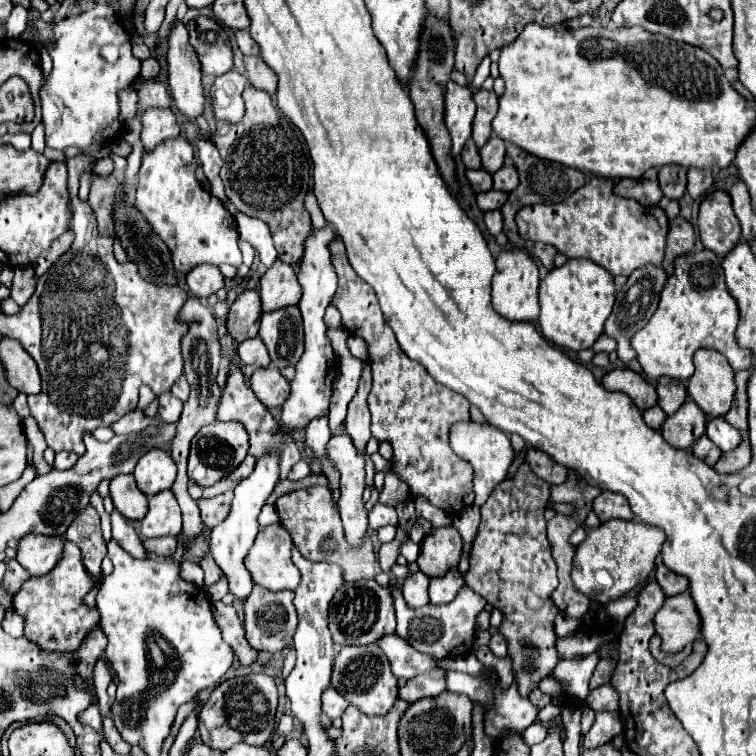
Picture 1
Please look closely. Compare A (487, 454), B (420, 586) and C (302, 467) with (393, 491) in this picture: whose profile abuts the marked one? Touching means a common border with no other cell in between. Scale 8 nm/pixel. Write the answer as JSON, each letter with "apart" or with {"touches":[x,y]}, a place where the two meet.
{"A":"apart","B":"apart","C":"apart"}

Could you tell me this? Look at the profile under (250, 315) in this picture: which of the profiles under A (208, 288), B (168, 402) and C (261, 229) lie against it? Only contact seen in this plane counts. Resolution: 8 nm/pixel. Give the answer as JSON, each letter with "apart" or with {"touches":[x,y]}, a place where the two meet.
{"A":"apart","B":"apart","C":"apart"}

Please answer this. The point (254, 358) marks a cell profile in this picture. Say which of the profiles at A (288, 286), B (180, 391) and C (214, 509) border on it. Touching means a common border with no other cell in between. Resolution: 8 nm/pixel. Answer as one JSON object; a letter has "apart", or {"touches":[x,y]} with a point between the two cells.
{"A":"apart","B":"apart","C":"apart"}

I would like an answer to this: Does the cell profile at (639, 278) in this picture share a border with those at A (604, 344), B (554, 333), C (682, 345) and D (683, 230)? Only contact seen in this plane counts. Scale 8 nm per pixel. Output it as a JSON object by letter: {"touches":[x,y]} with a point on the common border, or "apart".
{"A":{"touches":[611,337]},"B":{"touches":[610,314]},"C":{"touches":[648,320]},"D":{"touches":[664,271]}}

